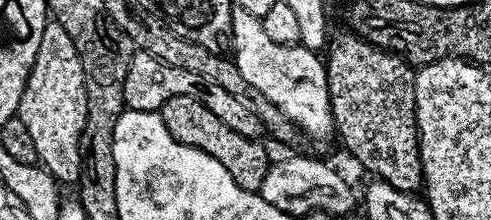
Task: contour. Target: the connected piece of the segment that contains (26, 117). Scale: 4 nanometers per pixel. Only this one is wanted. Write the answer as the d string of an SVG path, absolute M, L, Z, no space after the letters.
M53 19L47 20L44 35L40 35L40 51L30 64L30 74L18 104L16 116L28 127L32 143L36 143L36 155L41 168L59 183L77 182L82 170L80 159L80 135L84 131L84 119L88 111L84 67L72 43L72 35Z

